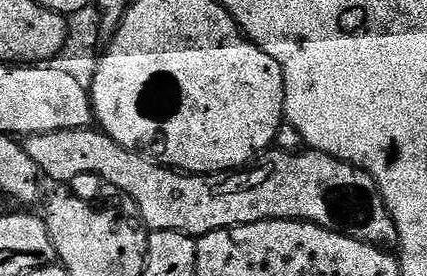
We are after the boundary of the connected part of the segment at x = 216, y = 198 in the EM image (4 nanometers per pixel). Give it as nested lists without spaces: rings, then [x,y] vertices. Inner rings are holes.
[[[73,129],[72,131],[54,131],[44,135],[26,136],[25,146],[29,157],[33,157],[36,167],[59,185],[71,185],[74,179],[82,175],[100,175],[111,187],[116,187],[123,195],[128,195],[139,210],[138,218],[148,232],[180,231],[192,237],[208,235],[217,229],[240,227],[250,223],[260,223],[266,219],[297,219],[304,223],[315,223],[330,231],[339,231],[342,235],[353,237],[357,241],[371,243],[375,247],[391,249],[399,242],[393,217],[381,197],[379,187],[373,177],[361,167],[346,163],[343,159],[334,159],[319,151],[310,149],[302,153],[271,149],[258,160],[256,165],[246,169],[224,171],[217,175],[189,175],[165,167],[154,159],[130,151],[117,141],[113,141],[101,129]]]

